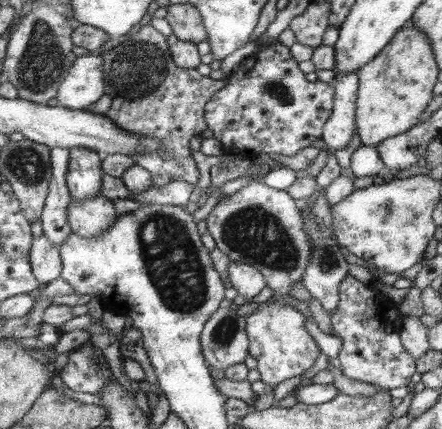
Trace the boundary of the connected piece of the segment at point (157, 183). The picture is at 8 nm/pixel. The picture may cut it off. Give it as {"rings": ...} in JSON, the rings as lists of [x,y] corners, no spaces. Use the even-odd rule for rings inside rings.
{"rings":[[[151,24],[125,37],[125,42],[100,56],[105,64],[102,66],[105,93],[112,100],[106,116],[123,130],[142,137],[153,137],[160,142],[160,150],[132,156],[134,165],[145,167],[153,176],[153,186],[159,188],[175,180],[196,185],[199,170],[191,156],[189,141],[193,135],[201,135],[206,129],[206,104],[227,85],[227,78],[212,80],[209,76],[201,76],[196,69],[179,67],[171,55],[169,38]]]}

